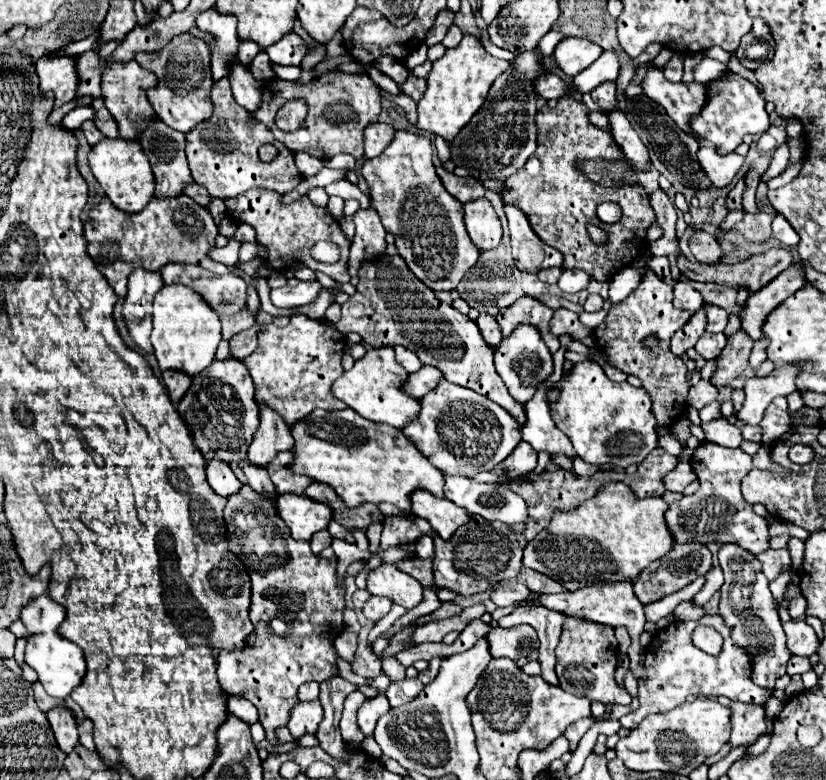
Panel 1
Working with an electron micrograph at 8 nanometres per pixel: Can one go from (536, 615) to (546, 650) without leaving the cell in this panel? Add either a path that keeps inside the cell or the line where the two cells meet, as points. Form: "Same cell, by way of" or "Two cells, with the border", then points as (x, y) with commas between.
Same cell, by way of (542, 632)

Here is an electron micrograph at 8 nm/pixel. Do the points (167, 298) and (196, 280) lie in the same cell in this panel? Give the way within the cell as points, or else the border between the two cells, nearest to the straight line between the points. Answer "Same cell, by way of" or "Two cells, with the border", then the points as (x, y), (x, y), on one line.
Two cells, with the border (164, 285), (180, 284), (191, 288), (191, 290), (196, 292), (196, 295), (202, 296), (203, 300), (206, 300), (207, 304), (217, 314)

